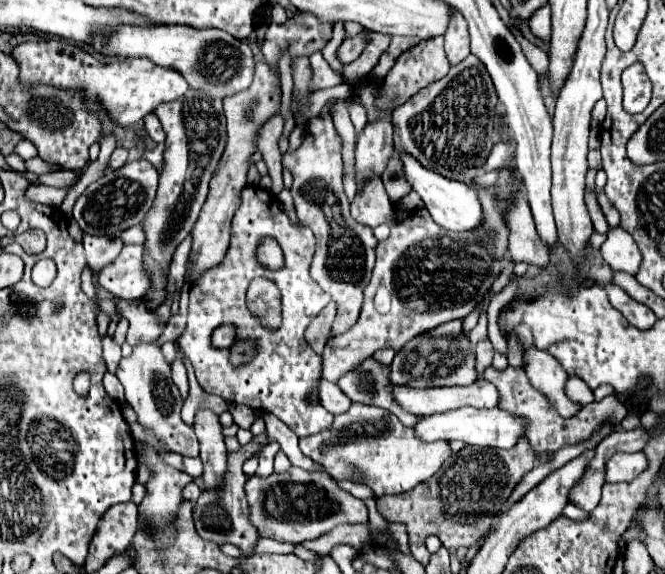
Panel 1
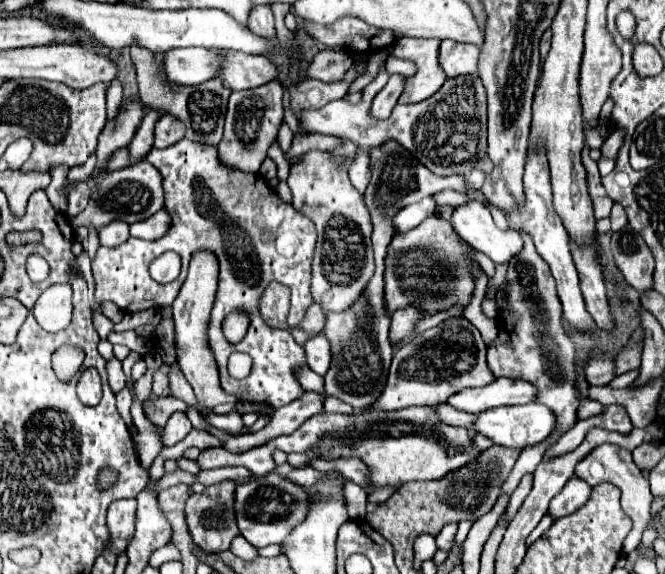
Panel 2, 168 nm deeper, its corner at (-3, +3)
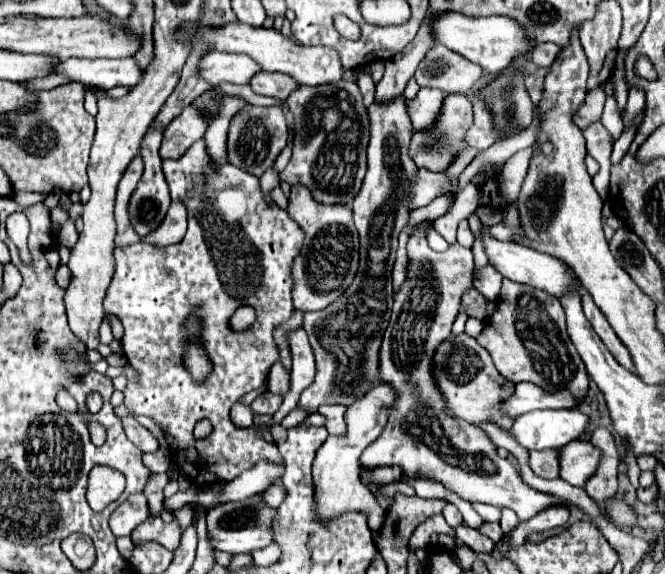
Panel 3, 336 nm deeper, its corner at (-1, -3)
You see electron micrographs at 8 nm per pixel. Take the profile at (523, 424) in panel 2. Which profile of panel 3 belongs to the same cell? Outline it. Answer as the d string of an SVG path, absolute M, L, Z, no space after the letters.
M534 410L516 416L508 434L526 450L560 448L584 434L586 422L578 410Z

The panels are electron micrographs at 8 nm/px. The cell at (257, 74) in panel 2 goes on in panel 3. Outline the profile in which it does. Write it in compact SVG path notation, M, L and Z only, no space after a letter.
M260 70L250 80L250 88L256 94L274 96L274 98L280 98L280 100L286 100L296 86L298 86L298 82L292 76L280 74L280 72L264 72L264 70Z

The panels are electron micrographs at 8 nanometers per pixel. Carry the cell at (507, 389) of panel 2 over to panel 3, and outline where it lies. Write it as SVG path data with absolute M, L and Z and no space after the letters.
M520 382L514 386L514 392L500 404L500 412L508 416L518 416L540 408L576 408L576 406L578 400L574 400L568 392L548 394L532 382Z

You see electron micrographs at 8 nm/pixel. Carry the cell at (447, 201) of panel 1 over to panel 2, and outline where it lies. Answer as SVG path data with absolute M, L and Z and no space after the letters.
M480 200L458 206L452 224L472 248L484 252L494 264L508 264L524 248L522 236L518 232L500 230L492 220L490 210Z

